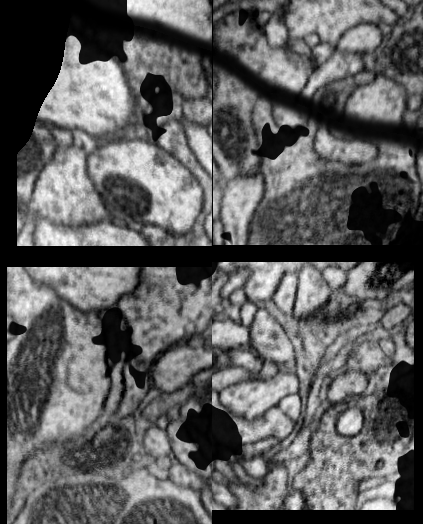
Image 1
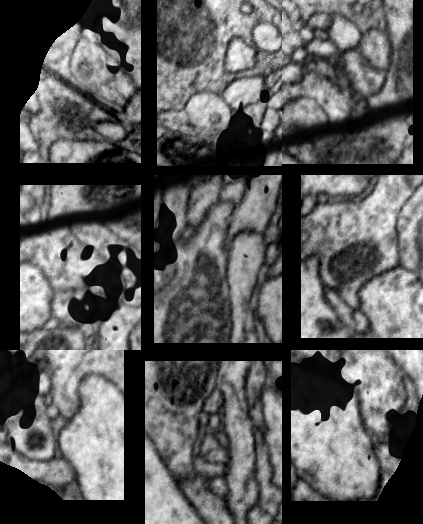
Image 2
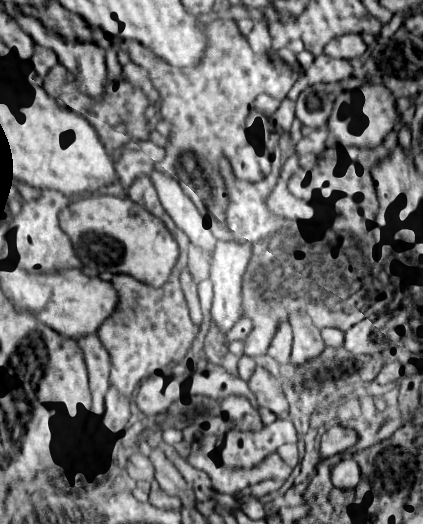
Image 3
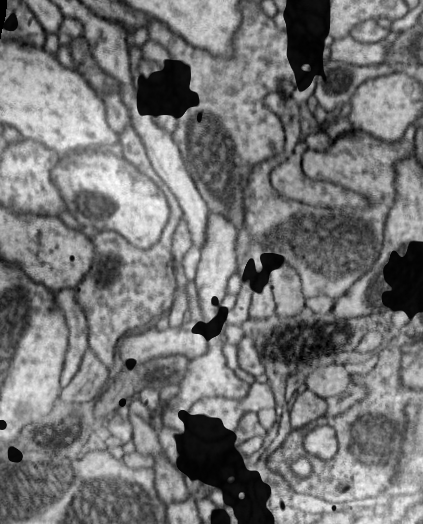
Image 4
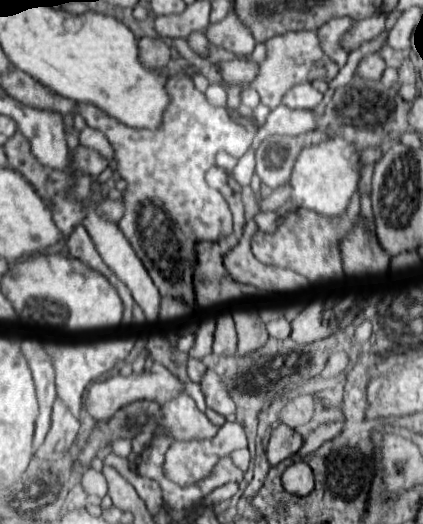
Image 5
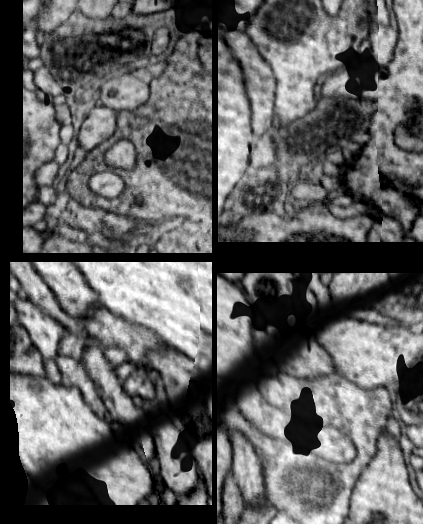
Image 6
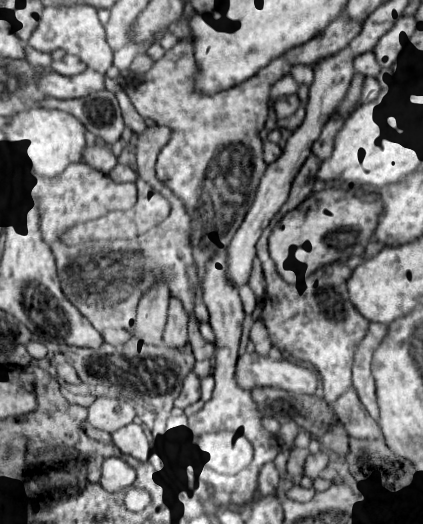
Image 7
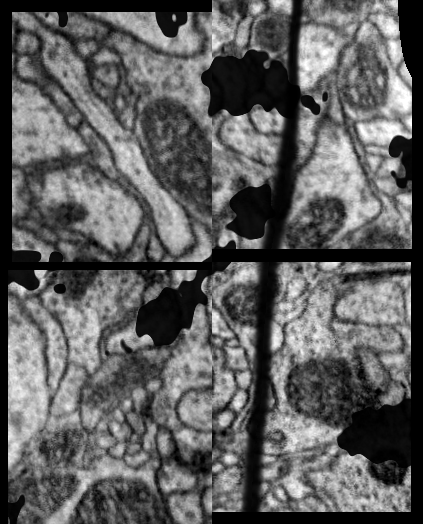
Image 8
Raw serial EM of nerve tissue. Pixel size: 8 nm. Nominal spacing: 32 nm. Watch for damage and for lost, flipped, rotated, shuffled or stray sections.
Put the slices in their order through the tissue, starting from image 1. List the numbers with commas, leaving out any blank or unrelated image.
1, 3, 5, 4, 7, 8, 2, 6

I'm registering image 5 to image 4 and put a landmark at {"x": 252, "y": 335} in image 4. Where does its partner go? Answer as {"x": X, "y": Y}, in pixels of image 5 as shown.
{"x": 218, "y": 371}

